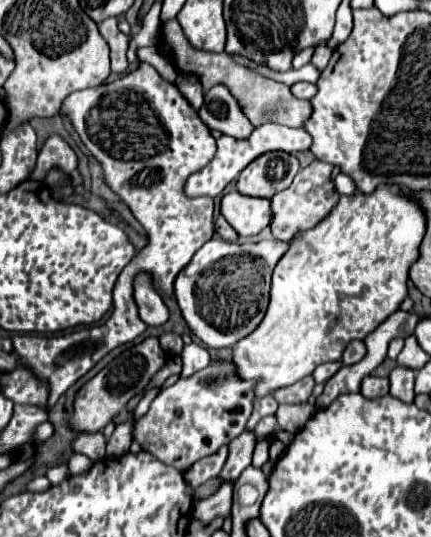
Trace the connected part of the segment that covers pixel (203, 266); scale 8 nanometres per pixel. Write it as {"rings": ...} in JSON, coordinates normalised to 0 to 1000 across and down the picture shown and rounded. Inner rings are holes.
{"rings":[[[513,441],[485,445],[452,475],[448,490],[462,490],[462,508],[448,516],[434,516],[429,505],[420,505],[406,520],[406,557],[415,564],[415,575],[425,583],[425,594],[434,598],[448,624],[457,624],[476,642],[485,646],[541,646],[555,631],[573,628],[615,590],[619,564],[624,564],[624,538],[629,538],[629,512],[638,501],[638,490],[666,471],[671,453],[629,445],[629,449],[596,449],[596,453],[531,453]]]}

